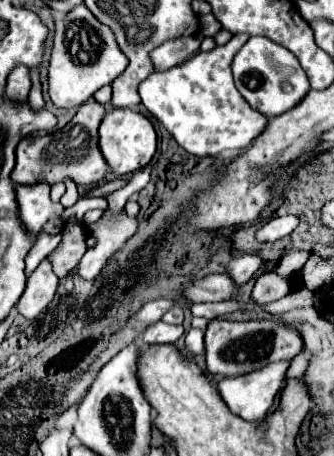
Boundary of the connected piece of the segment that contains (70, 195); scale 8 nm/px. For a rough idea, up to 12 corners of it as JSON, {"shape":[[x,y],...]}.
{"shape":[[65,179],[63,207],[77,203],[79,191],[71,179]]}

